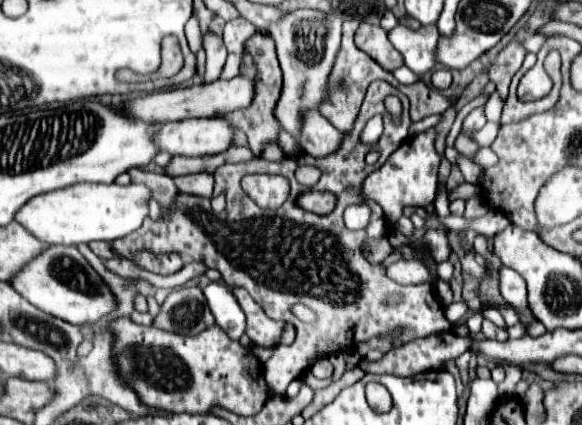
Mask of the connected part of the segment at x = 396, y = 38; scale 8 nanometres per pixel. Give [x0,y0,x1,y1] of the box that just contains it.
[389,25,439,75]

